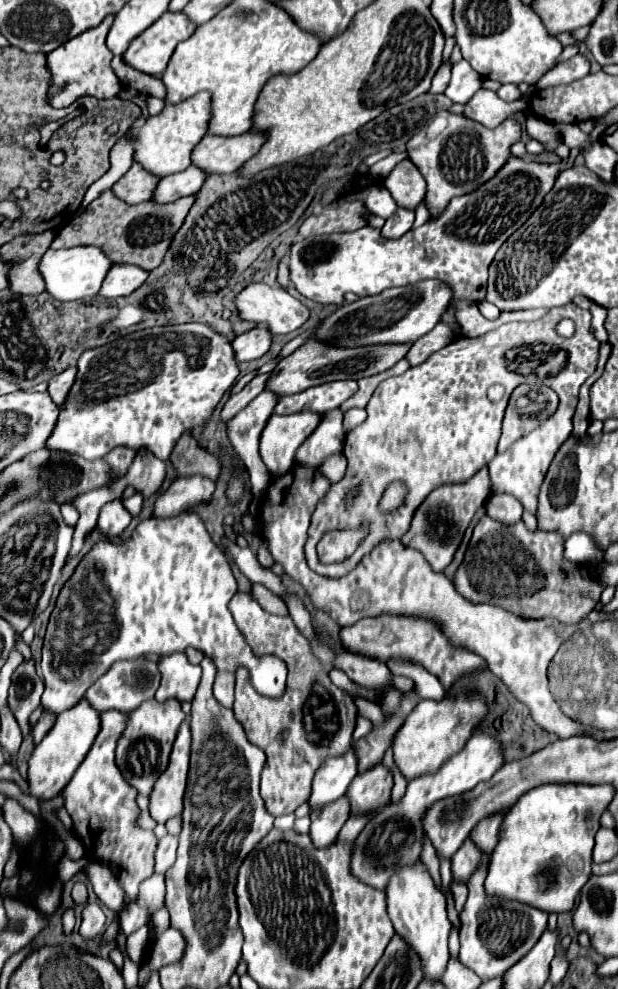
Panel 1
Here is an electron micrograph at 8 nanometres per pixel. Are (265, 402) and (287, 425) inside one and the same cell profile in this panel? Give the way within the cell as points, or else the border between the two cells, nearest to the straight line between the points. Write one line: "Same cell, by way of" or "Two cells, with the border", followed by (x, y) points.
Two cells, with the border (273, 478), (260, 455), (260, 437), (269, 418), (274, 413)

